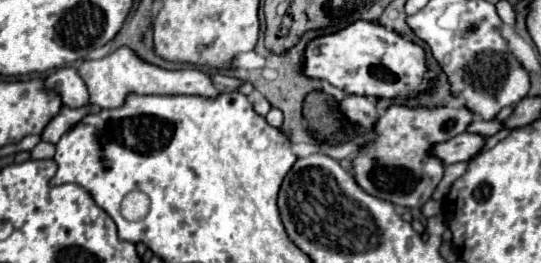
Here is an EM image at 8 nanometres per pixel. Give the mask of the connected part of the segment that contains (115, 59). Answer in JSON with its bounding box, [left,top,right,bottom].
[78,46,222,108]

